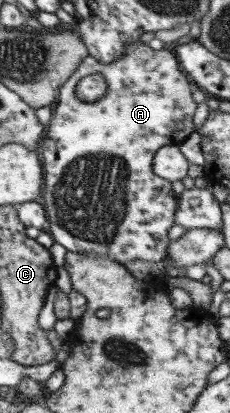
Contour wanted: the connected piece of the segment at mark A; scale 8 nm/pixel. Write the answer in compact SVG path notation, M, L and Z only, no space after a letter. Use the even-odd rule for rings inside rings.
M128 40L126 42L126 54L109 64L101 64L96 58L88 56L83 59L79 68L67 79L67 82L59 90L59 97L53 106L50 123L41 142L39 142L39 153L43 156L42 170L44 171L45 189L41 202L47 211L48 226L46 231L53 237L54 242L62 244L68 251L97 255L98 257L111 257L124 265L128 260L148 260L156 266L168 254L168 245L171 243L167 234L169 228L174 225L174 212L177 209L178 199L173 191L170 180L157 176L152 170L155 153L159 148L167 145L180 145L195 130L194 114L198 104L193 100L190 89L190 79L182 70L176 54L167 49L155 51L139 40ZM100 73L105 79L107 90L98 100L88 103L78 99L76 86L90 74Z

